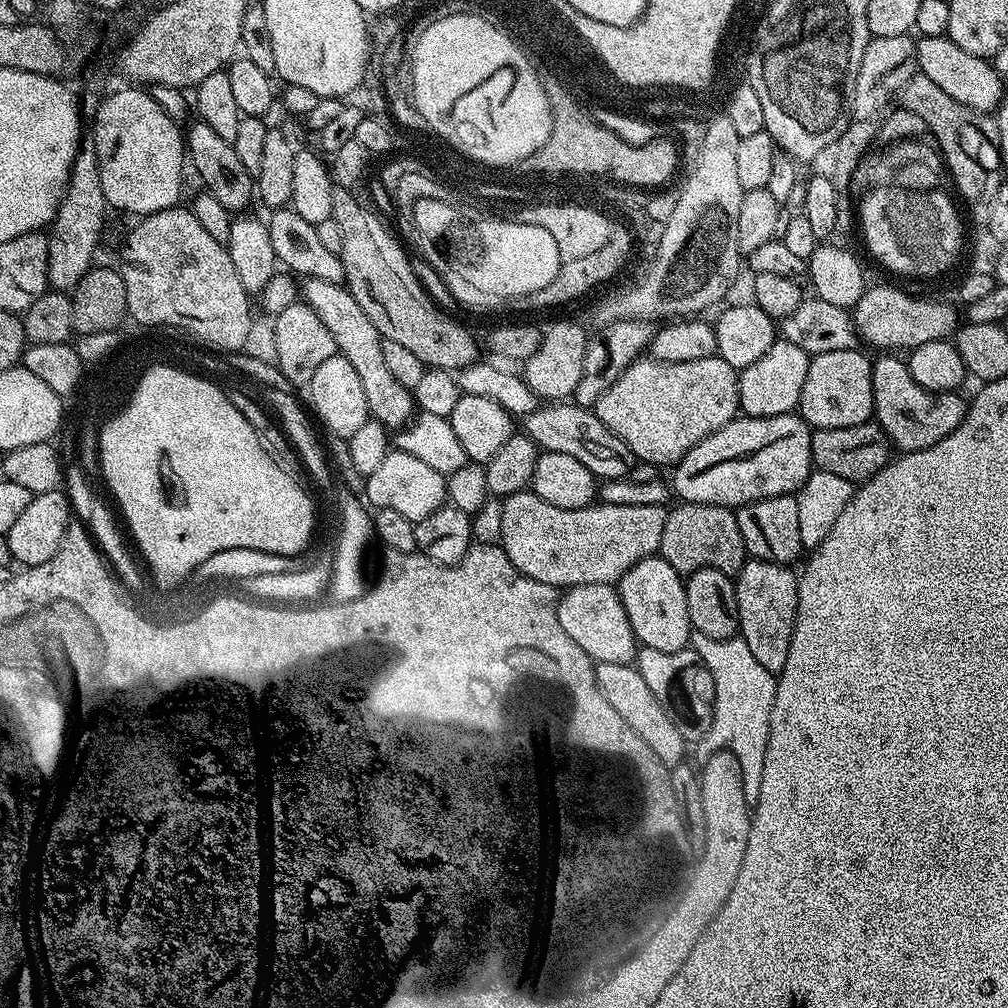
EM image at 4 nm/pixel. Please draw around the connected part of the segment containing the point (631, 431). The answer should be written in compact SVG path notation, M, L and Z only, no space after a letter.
M718 354L710 358L698 358L698 362L662 362L641 358L626 368L606 389L594 411L607 428L618 434L626 446L630 446L637 461L657 466L675 466L695 444L737 419L740 412L739 381L737 369L732 368Z

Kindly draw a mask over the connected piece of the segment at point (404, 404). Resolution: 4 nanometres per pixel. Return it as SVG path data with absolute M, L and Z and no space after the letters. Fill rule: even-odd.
M305 279L302 284L302 300L312 307L318 318L322 318L326 330L330 330L337 353L344 356L350 366L354 366L354 371L362 381L362 390L366 394L369 417L382 422L390 430L403 428L414 415L411 391L402 386L402 382L396 381L390 370L386 370L386 362L382 362L382 339L378 328L366 316L362 307L358 306L358 302L345 285Z

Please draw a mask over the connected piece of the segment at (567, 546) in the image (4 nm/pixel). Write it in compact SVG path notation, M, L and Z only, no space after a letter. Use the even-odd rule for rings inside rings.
M531 490L515 492L503 497L500 508L500 537L498 543L510 562L524 576L534 578L543 584L550 584L557 590L575 588L578 584L610 584L619 582L626 570L648 556L659 553L662 530L665 527L669 509L658 506L610 506L593 502L584 508L566 510L562 506L550 506Z

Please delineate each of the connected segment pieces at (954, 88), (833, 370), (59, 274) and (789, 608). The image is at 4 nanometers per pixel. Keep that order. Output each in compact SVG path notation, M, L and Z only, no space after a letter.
M920 36L916 40L916 58L918 61L919 75L930 78L954 102L973 113L995 113L1000 106L1000 100L1006 94L1006 82L994 70L991 59L966 54L962 46L958 46L947 36Z
M830 350L830 354L818 354L809 359L798 409L798 414L809 428L815 430L869 423L874 416L873 406L872 360L864 357L860 350Z
M92 146L81 147L68 173L68 189L64 191L56 211L54 227L48 236L48 282L53 289L75 288L76 283L93 267L95 260L92 259L96 256L96 247L104 232L104 215L109 215L109 212L108 203L102 194L96 149Z
M747 559L735 577L737 606L739 612L739 635L747 642L754 658L772 675L777 675L786 664L789 654L790 638L793 636L793 624L797 612L797 575L789 571L783 563L768 562L766 560Z

